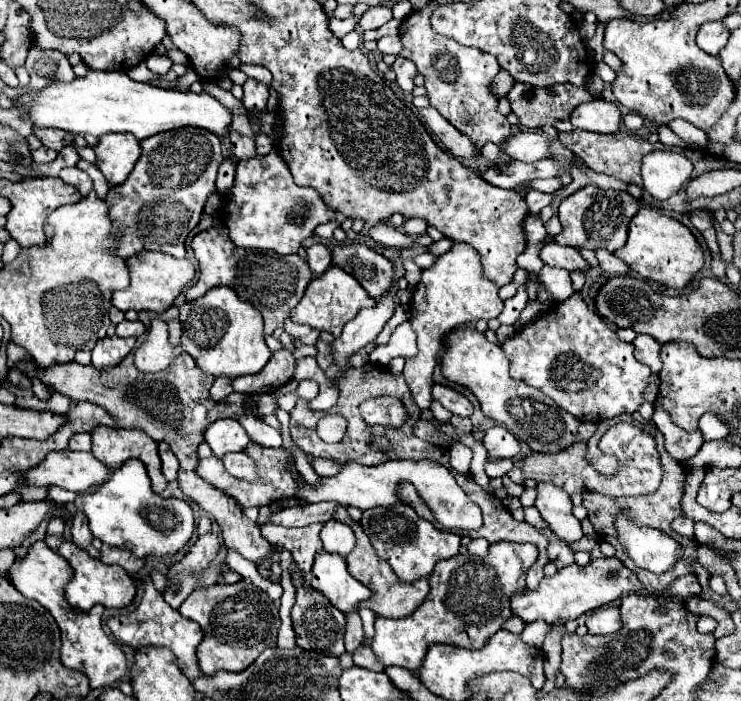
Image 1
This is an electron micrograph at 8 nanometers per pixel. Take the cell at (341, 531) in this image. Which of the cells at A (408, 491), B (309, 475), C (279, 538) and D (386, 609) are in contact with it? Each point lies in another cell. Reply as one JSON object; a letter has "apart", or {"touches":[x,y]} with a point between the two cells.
{"A":"apart","B":"apart","C":{"touches":[320,537]},"D":{"touches":[353,534]}}

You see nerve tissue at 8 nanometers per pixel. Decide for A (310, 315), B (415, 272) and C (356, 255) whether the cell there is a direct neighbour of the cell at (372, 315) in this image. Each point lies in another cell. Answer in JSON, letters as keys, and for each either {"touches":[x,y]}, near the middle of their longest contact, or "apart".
{"A":{"touches":[356,315]},"B":{"touches":[403,267]},"C":{"touches":[392,281]}}

